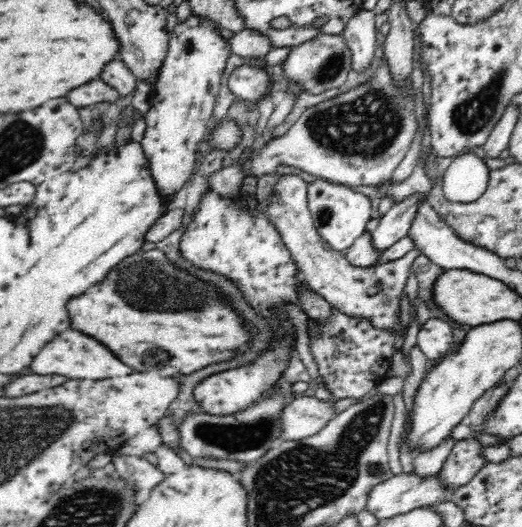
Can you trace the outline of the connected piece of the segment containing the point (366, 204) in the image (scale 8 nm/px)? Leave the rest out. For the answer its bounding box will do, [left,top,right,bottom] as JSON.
[307,180,372,252]

